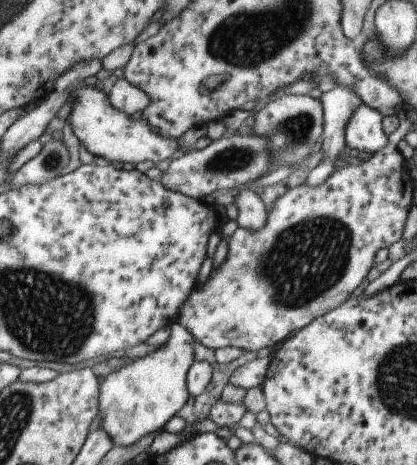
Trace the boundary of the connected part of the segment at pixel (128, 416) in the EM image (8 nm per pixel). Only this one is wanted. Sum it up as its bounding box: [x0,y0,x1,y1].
[99,321,195,446]

